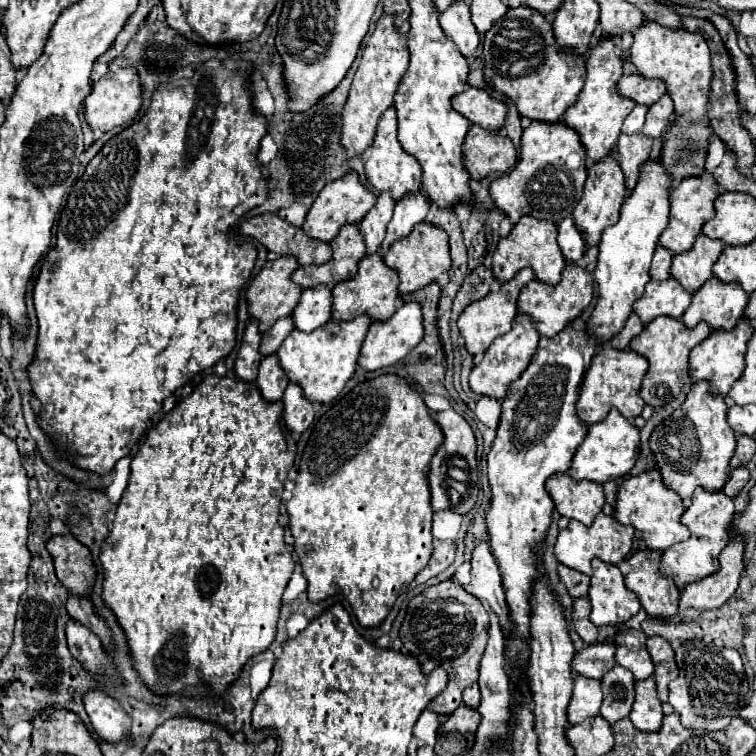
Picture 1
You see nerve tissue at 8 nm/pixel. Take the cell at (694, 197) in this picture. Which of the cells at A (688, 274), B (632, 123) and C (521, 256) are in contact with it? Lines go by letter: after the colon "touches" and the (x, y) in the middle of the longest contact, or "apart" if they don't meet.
A: touches (691, 247)
B: apart
C: apart

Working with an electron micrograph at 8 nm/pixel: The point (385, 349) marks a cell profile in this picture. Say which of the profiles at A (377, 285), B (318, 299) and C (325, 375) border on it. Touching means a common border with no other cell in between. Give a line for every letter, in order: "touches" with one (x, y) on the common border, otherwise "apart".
A: touches (385, 319)
B: apart
C: touches (361, 345)

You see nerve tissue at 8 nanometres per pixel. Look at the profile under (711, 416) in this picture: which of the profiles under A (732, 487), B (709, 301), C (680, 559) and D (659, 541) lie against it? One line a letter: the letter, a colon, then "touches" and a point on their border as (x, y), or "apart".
A: touches (727, 479)
B: apart
C: touches (705, 489)
D: touches (666, 486)

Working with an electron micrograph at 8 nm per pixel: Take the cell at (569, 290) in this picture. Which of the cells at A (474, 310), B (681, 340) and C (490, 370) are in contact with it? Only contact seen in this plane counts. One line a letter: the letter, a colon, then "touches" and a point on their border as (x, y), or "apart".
A: touches (518, 295)
B: apart
C: touches (531, 323)

